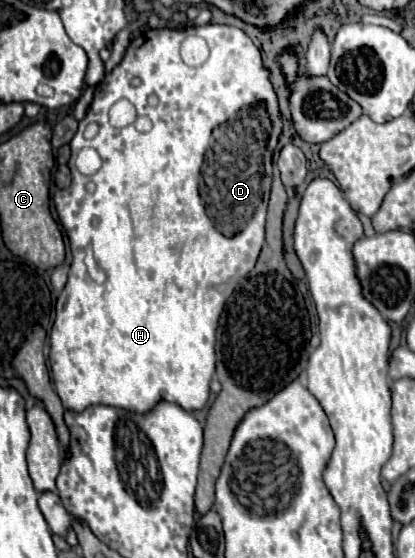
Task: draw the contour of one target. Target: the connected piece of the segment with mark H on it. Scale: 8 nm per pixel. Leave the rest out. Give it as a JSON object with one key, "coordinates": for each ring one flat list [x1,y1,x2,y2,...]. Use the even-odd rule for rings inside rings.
{"coordinates":[[206,24,206,26,198,26,198,28,190,28,190,30,170,30,170,28,156,28,156,30,146,30,144,34,132,38,122,62,112,70,112,72,106,72,104,80,98,84,98,94,94,94,94,100,84,116,84,120,80,122,78,126,78,132,74,134,74,138,70,140,70,148,72,148,72,156,70,156,70,170,72,170,72,184,70,188,66,190,58,190,54,194,54,204,56,204,56,212,58,212,58,218,70,238,70,250,72,250,72,264,70,264,70,272,68,272,68,282,64,286,64,290,60,292,58,300,56,300,56,318,54,318,54,326,52,326,52,332,50,332,50,368,52,368,52,380,56,378,56,394,58,398,62,400,62,406,66,410,74,410,74,412,82,412,86,406,92,406,92,404,108,404,108,406,118,406,118,408,126,408,126,410,134,410,134,412,148,412,152,410,152,406,160,400,168,400,168,402,174,402,178,406,182,406,184,410,200,410,204,408,204,404,208,402,208,396,210,396,210,380,214,376,214,342,216,342,216,326,218,326,218,318,222,314,222,308,224,308,228,296,232,296,238,286,238,282,254,268,256,260,258,260,258,254,260,254,260,248,264,244,264,208,260,208,252,220,242,228,242,232,234,234,232,238,220,234,212,220,206,216,206,210,204,210,204,204,202,204,202,198,200,198,200,192,198,192,198,180,200,180,200,166,202,166,202,160,204,160,204,152,208,150,210,146,210,138,212,138,212,130,232,118,236,118,238,110,242,106,250,106,258,100,264,100,268,104,268,114,272,116,272,124,274,124,274,130,282,130,283,122,278,108,278,98,276,98,276,92,268,80,268,70,262,66,262,58,260,58,260,50,252,44,252,40,238,28,234,26,224,26,224,24],[188,34,198,34,202,36,208,46,210,46,210,58,206,60,206,64,202,66,186,66,180,58,180,44,182,40,188,36],[132,78,140,78,140,84,134,86,132,84],[118,98,126,98,126,100,132,100,132,104,136,106,136,112,138,116,146,116,150,118,152,122,152,128,148,132,138,132,134,126,126,126,126,128,112,128,108,124,108,108,118,100],[150,98,156,98,154,102,150,102],[88,122,96,122,100,126,100,132,92,138,92,140,86,140,82,136,84,128],[86,146,92,146,102,160,102,168,92,174,92,176,84,176,80,174,76,168,74,168,74,158,76,154,86,148],[92,246,94,250,94,258,112,258,112,268,106,268,106,282,104,284,96,284,90,276,88,276,88,270,86,270,86,264,84,264,84,252,86,248]]}

